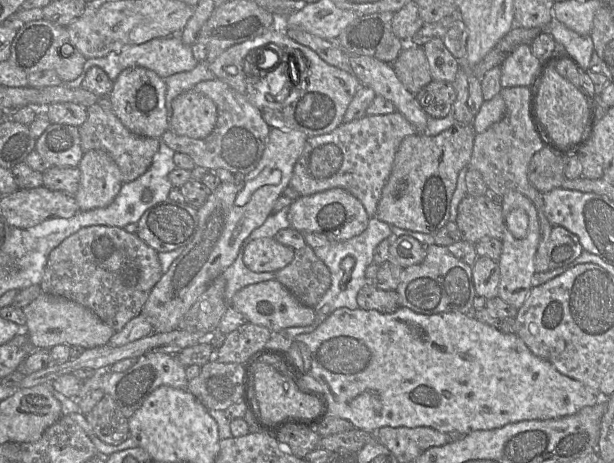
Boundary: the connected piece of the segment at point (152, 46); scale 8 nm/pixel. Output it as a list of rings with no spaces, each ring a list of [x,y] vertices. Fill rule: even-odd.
[[[173,33],[170,36],[155,38],[138,45],[125,45],[120,53],[110,52],[104,57],[89,58],[86,60],[82,73],[71,82],[64,82],[70,87],[81,87],[83,79],[91,67],[97,66],[103,69],[109,78],[114,81],[119,74],[130,67],[144,67],[156,72],[161,78],[166,78],[179,72],[190,71],[195,68],[198,61],[194,58],[191,46],[181,39],[181,33]]]

